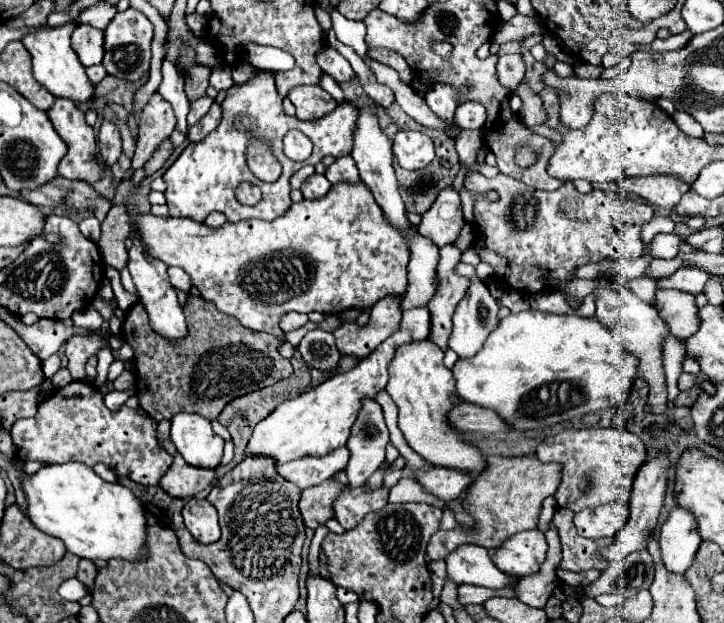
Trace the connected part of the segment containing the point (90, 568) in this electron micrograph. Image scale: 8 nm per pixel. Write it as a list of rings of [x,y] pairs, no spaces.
[[[81,558],[81,560],[79,560],[79,572],[77,572],[77,578],[79,578],[83,584],[87,584],[89,590],[93,588],[95,574],[97,574],[97,566],[95,566],[91,560]]]

